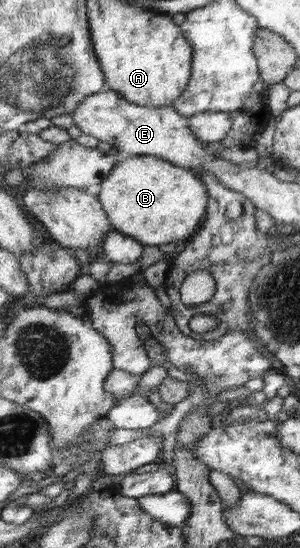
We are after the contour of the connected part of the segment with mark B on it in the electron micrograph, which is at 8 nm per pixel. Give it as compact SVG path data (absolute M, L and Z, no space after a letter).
M155 156L124 157L98 194L114 229L145 245L190 240L207 215L210 195L199 173Z

